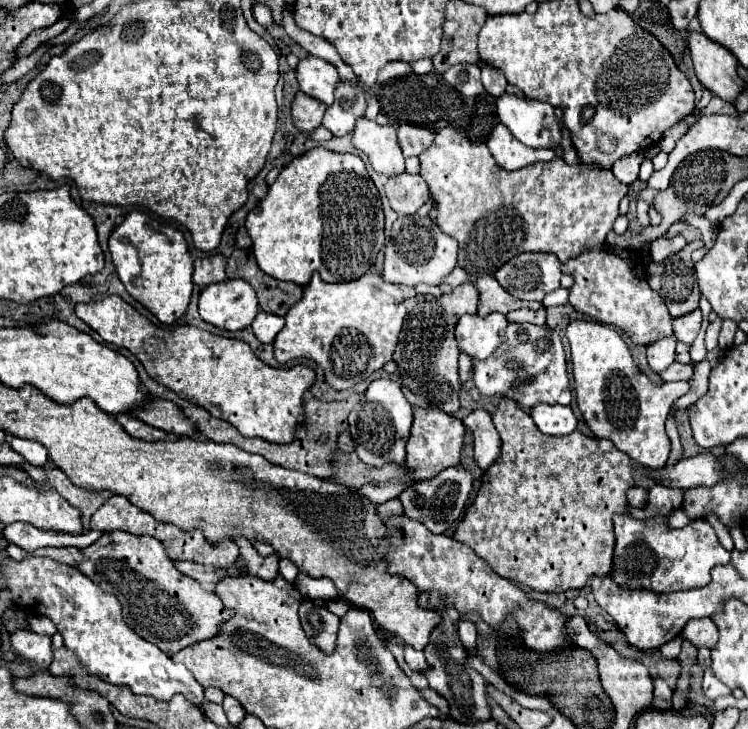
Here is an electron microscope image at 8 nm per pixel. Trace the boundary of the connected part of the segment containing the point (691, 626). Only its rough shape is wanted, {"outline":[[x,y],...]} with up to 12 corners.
{"outline":[[710,617],[686,623],[680,637],[712,649],[718,627]]}

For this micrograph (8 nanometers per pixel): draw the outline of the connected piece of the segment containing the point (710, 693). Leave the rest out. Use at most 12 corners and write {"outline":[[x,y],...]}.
{"outline":[[712,667],[704,671],[706,697],[730,695],[730,688],[714,677]]}

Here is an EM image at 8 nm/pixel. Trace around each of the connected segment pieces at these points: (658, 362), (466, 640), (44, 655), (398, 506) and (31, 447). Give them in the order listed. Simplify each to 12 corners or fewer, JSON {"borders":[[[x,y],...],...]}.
{"borders":[[[674,337],[648,345],[648,365],[658,375],[674,363]],[[459,621],[458,635],[464,649],[476,649],[476,627]],[[14,631],[12,649],[48,669],[52,663],[50,637],[34,631]],[[390,499],[377,506],[381,518],[403,515],[400,500]],[[14,437],[12,449],[30,465],[44,467],[46,449],[36,441]]]}

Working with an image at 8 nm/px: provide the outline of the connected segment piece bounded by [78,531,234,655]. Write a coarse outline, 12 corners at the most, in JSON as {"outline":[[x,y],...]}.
{"outline":[[108,531],[78,571],[166,655],[232,617],[150,535]]}

